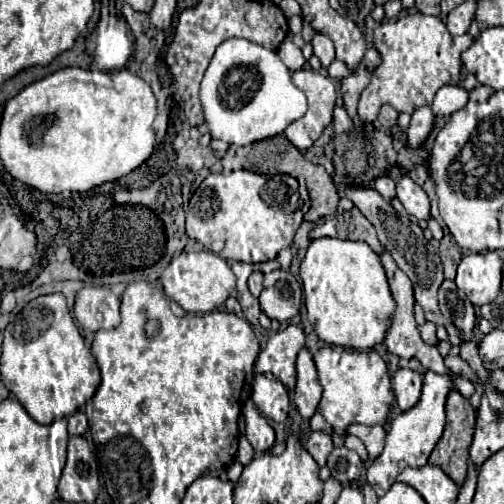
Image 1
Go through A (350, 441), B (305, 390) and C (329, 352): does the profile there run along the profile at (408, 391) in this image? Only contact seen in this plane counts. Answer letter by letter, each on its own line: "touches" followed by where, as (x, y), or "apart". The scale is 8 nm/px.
A: apart
B: apart
C: touches (392, 392)

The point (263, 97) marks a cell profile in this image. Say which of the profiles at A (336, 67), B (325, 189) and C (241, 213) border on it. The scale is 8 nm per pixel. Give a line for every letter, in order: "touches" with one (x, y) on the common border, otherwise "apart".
A: apart
B: touches (256, 141)
C: apart

